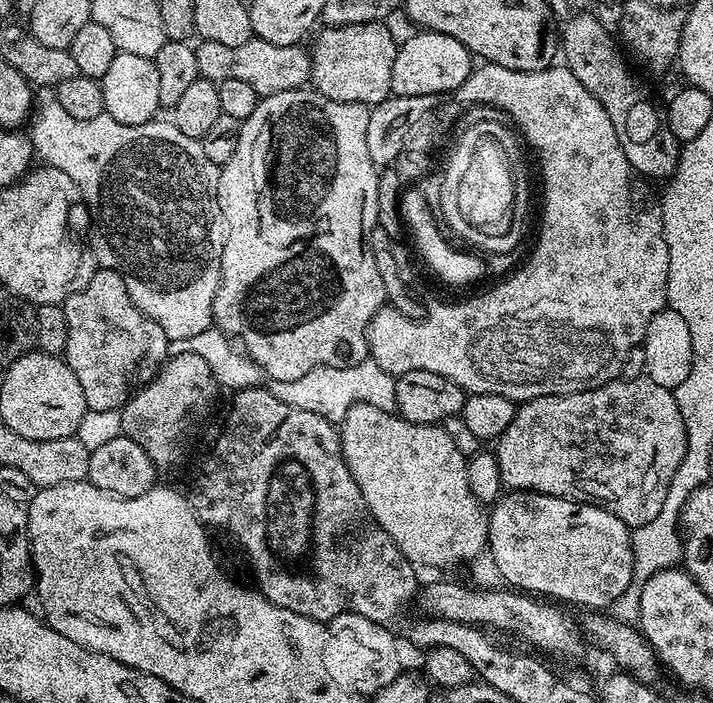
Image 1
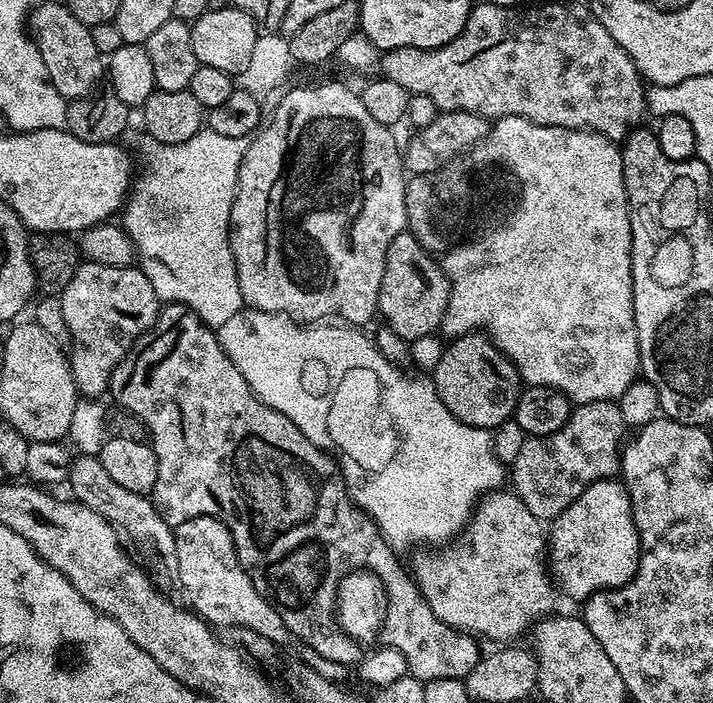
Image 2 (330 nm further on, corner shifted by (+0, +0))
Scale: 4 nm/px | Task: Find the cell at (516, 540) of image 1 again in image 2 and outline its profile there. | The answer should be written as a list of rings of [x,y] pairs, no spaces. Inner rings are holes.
[[[619,479],[599,480],[591,484],[572,505],[550,524],[550,572],[558,585],[572,600],[583,602],[596,592],[607,588],[620,588],[629,584],[638,570],[640,561],[640,535],[632,517],[632,503],[628,490]]]

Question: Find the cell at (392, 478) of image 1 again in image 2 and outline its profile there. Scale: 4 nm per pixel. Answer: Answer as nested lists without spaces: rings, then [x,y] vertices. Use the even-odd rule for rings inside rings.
[[[504,491],[490,492],[481,499],[467,528],[455,537],[454,543],[447,549],[448,556],[420,556],[415,568],[420,593],[426,598],[430,610],[442,618],[442,622],[454,626],[459,632],[471,632],[477,638],[485,636],[488,640],[500,640],[496,642],[515,641],[512,639],[524,631],[525,635],[555,609],[552,607],[558,597],[546,563],[545,525],[537,516],[530,514],[530,510],[526,510],[515,491]]]

